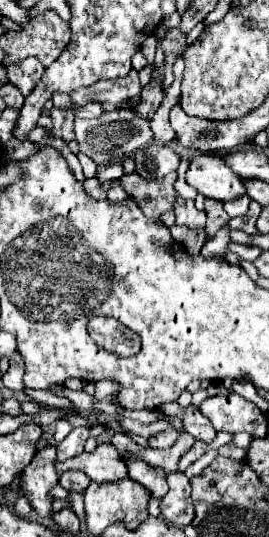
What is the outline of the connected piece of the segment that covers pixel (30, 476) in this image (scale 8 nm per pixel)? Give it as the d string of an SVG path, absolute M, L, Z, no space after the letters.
M49 445L49 447L37 451L33 461L23 469L21 491L29 499L31 507L41 517L53 515L51 489L59 483L59 475L55 473L55 467L53 467L55 455L57 455L57 449L53 445Z

